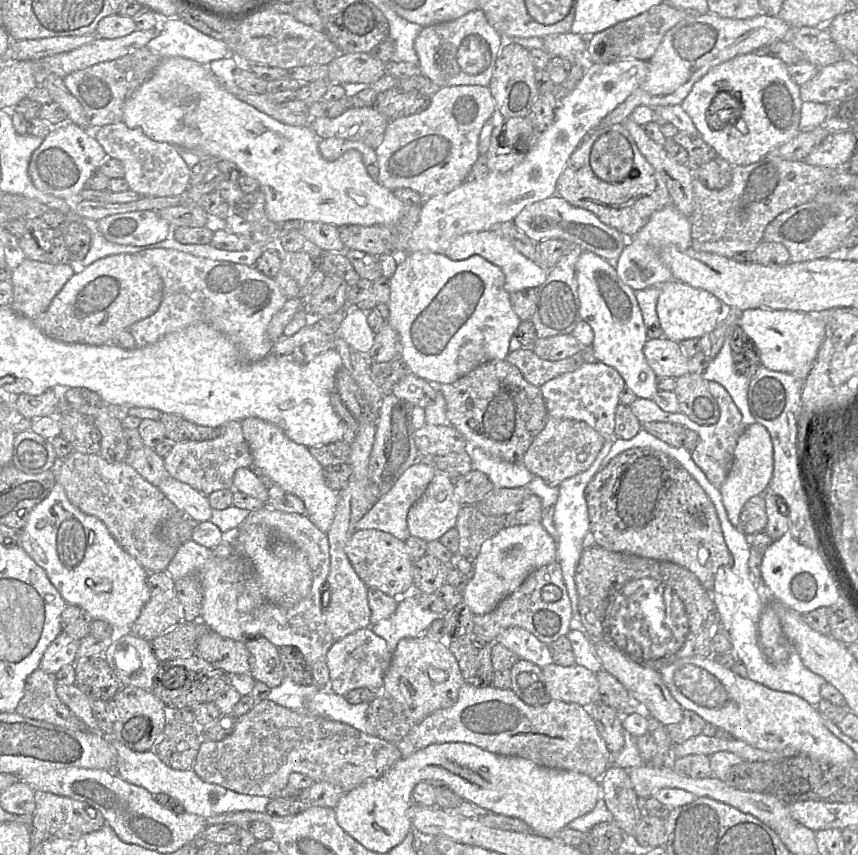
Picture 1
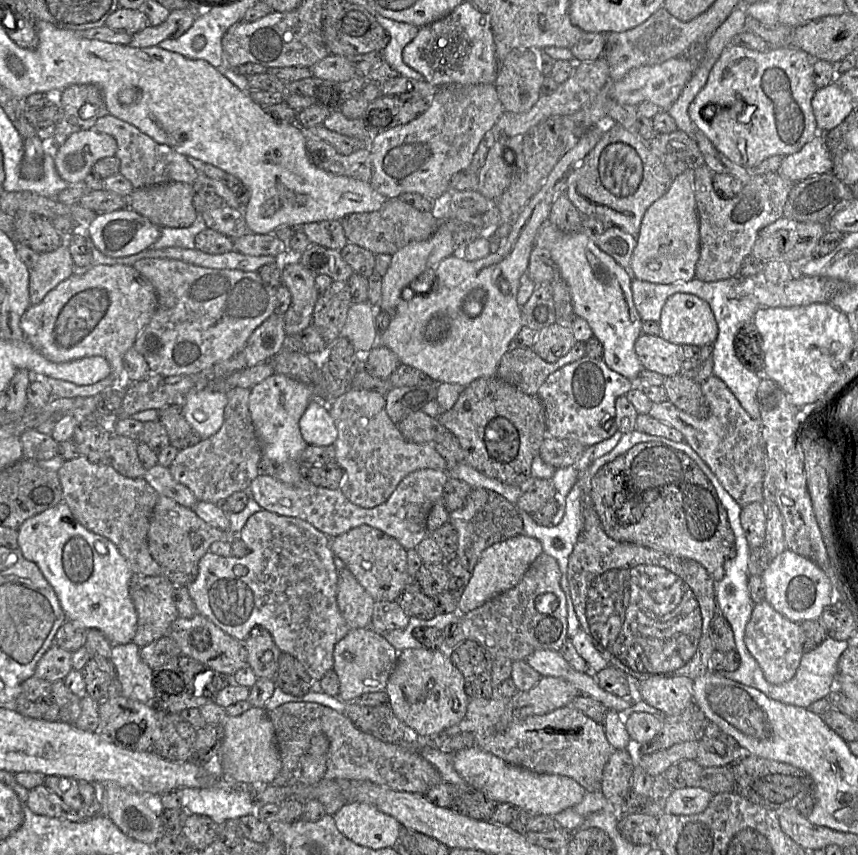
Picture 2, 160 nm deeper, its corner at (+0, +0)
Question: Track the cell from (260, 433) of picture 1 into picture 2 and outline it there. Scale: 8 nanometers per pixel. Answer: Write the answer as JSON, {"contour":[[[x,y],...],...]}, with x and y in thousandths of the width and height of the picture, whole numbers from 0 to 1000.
{"contour":[[[319,436],[291,454],[290,482],[303,519],[304,533],[322,542],[351,539],[359,518],[352,511],[348,492],[366,465],[366,460],[358,449],[325,436]]]}

